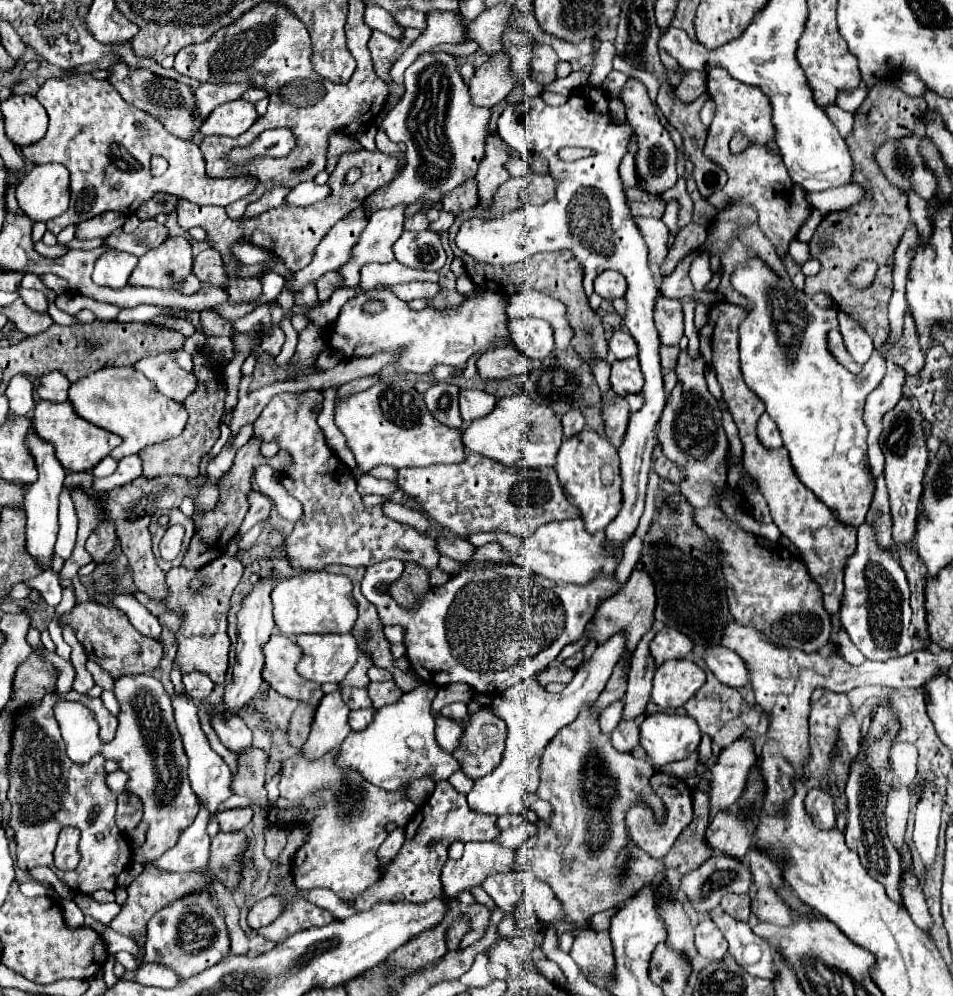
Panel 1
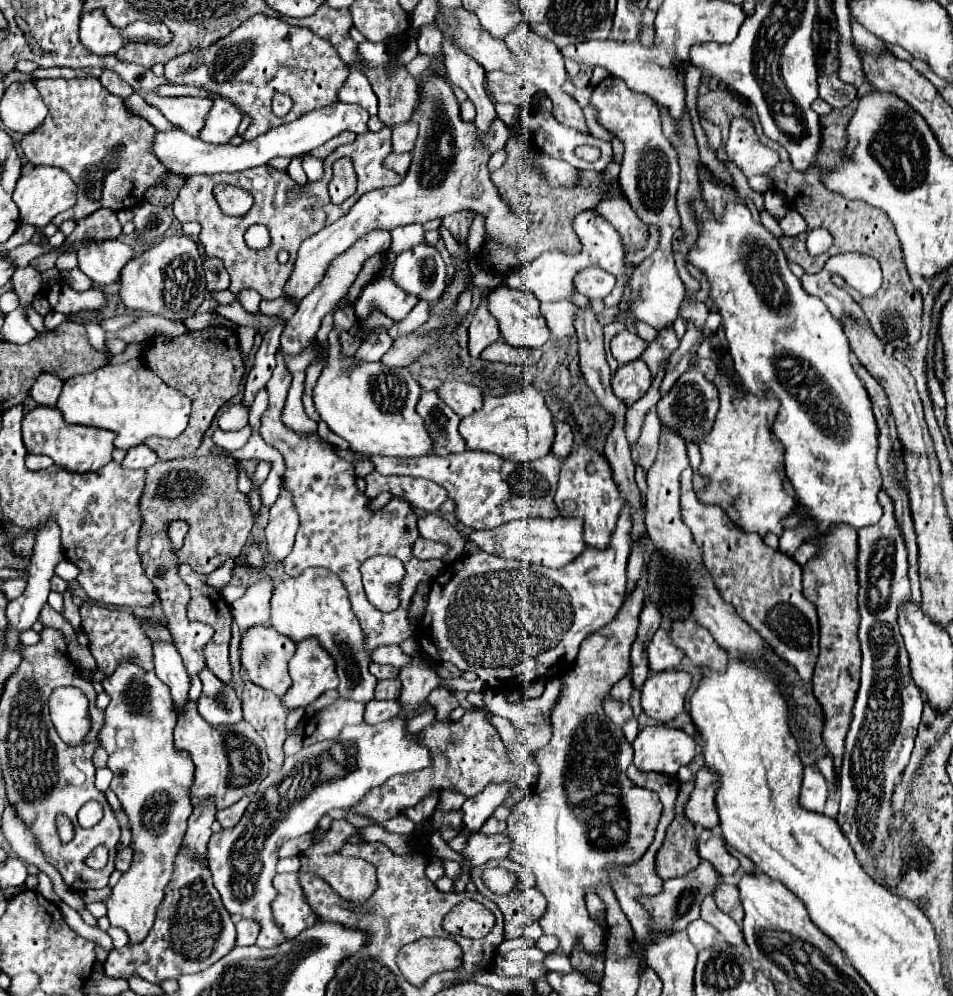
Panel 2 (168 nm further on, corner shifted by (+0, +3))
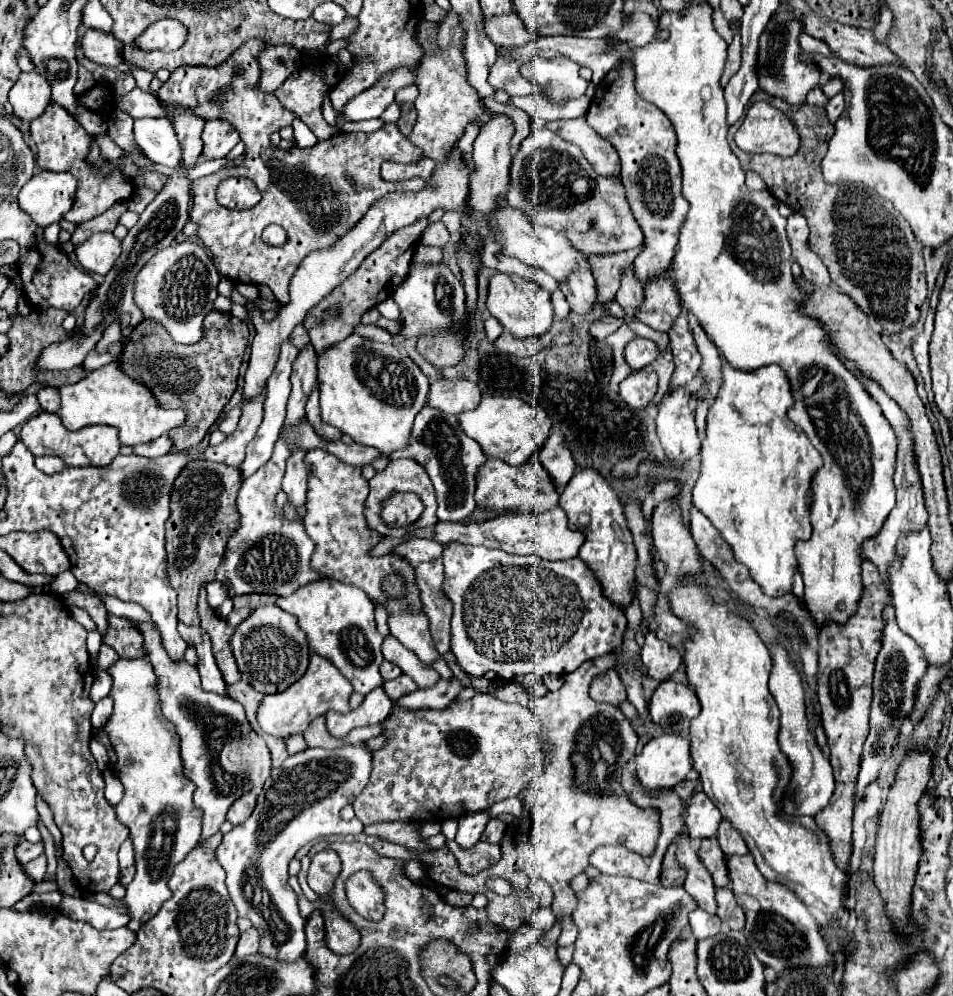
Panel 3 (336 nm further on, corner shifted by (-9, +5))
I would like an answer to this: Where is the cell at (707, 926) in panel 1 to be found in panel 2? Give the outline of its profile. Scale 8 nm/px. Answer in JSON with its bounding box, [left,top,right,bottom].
[686,920,718,950]

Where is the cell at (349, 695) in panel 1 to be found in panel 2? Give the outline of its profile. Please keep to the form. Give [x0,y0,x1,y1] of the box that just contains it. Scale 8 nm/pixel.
[270,568,376,702]

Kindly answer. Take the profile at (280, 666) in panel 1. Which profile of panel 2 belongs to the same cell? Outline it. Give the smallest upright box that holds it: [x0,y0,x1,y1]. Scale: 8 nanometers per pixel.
[240,626,296,696]

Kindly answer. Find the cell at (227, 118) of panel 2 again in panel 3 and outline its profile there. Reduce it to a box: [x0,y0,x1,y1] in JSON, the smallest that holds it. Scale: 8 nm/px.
[203,120,239,158]

